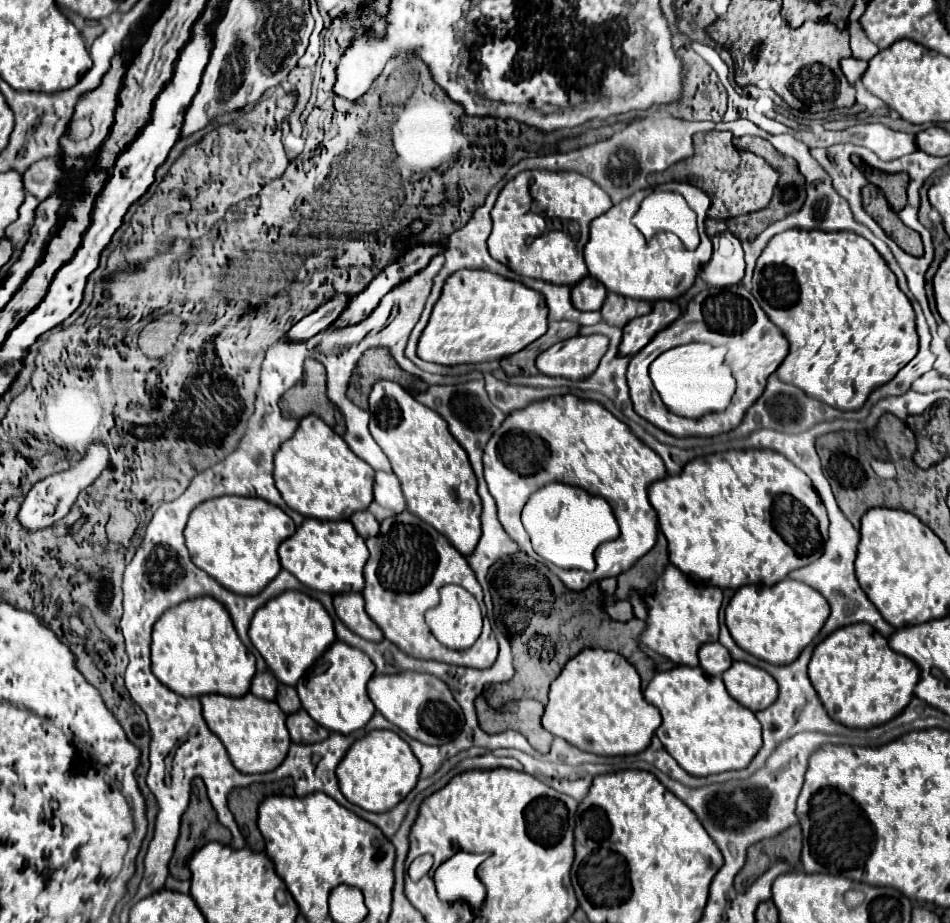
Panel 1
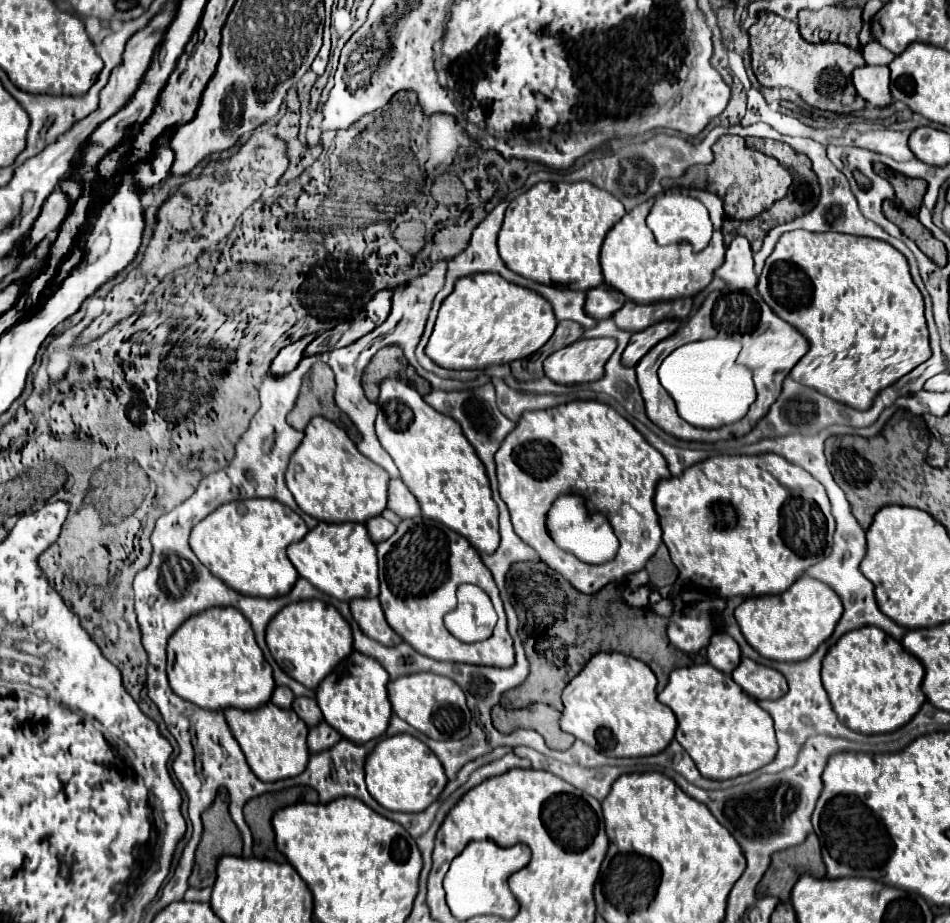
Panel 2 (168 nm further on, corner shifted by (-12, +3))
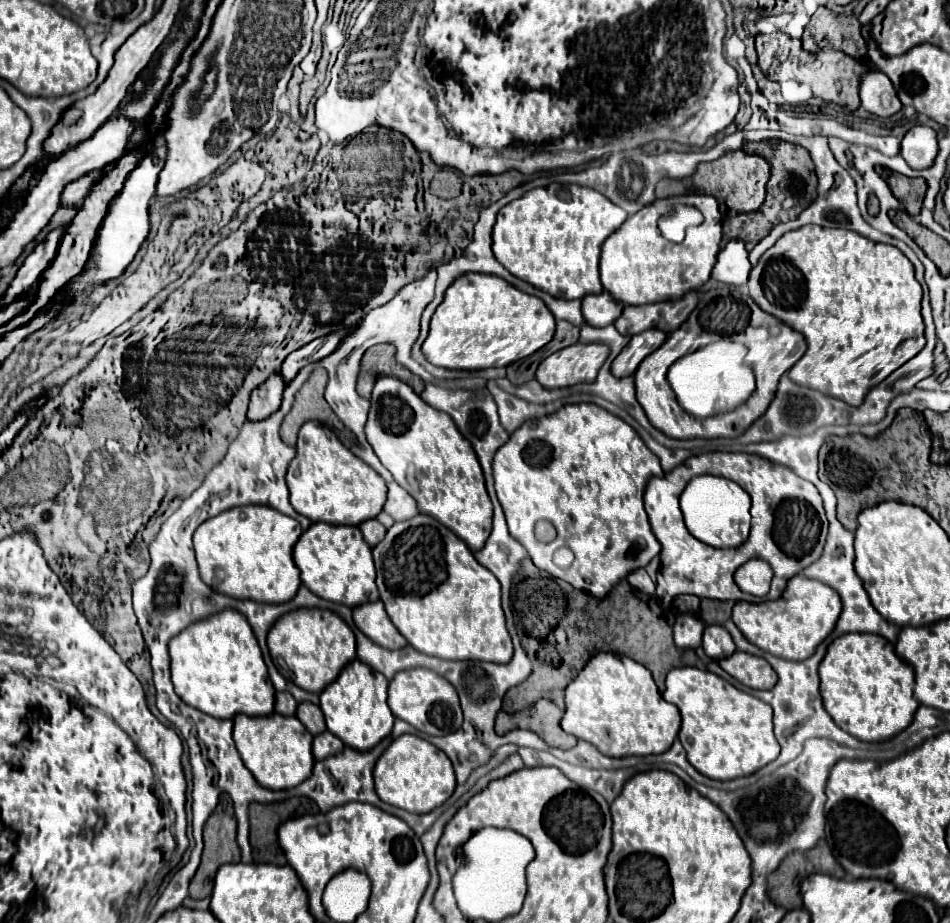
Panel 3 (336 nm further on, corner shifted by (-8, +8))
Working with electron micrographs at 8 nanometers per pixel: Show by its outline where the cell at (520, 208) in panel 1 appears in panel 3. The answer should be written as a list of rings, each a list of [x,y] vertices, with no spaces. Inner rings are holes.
[[[549,184],[525,192],[521,198],[505,204],[497,214],[497,224],[493,228],[493,254],[495,258],[517,278],[549,292],[555,298],[575,300],[585,294],[601,292],[599,280],[599,254],[601,244],[609,234],[613,234],[627,220],[627,212],[605,198],[593,188],[579,184]]]

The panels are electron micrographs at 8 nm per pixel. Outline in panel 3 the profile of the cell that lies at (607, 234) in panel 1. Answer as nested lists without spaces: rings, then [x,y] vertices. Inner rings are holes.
[[[685,194],[675,198],[663,198],[647,204],[633,216],[629,216],[617,232],[613,232],[601,248],[599,272],[603,288],[623,300],[625,304],[651,304],[671,298],[681,298],[685,292],[703,286],[709,280],[711,268],[715,264],[721,242],[721,212],[717,200],[707,194]],[[683,202],[697,206],[705,222],[697,228],[689,228],[681,244],[665,240],[657,230],[657,220],[669,210],[671,204]]]

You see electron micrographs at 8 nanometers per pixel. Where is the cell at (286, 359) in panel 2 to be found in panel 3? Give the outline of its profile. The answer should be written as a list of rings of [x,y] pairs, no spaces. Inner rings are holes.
[[[281,372],[271,374],[263,384],[259,384],[251,392],[251,406],[249,406],[247,418],[261,420],[261,416],[269,416],[269,412],[275,412],[281,406],[283,388],[285,388],[285,382]]]

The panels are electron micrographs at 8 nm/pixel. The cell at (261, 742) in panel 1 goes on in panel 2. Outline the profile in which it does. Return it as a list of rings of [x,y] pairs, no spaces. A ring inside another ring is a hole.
[[[263,705],[261,709],[253,709],[245,713],[241,709],[227,709],[225,711],[227,723],[241,745],[251,771],[261,781],[279,781],[297,777],[305,771],[309,763],[309,747],[307,747],[307,731],[309,727],[297,717],[295,711],[279,709],[277,705]]]

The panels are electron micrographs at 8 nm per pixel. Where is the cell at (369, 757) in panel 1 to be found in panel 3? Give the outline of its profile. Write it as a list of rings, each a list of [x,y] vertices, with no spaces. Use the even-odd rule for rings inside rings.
[[[401,734],[389,744],[373,768],[373,780],[377,796],[383,802],[415,814],[425,814],[441,806],[455,788],[453,766],[445,752],[413,734]]]

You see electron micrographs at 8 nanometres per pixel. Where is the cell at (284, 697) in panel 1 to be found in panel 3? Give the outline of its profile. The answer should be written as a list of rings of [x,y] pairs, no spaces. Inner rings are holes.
[[[301,702],[297,706],[297,718],[303,722],[303,726],[315,736],[321,734],[325,730],[325,720],[323,720],[323,712],[317,704],[311,702]]]

